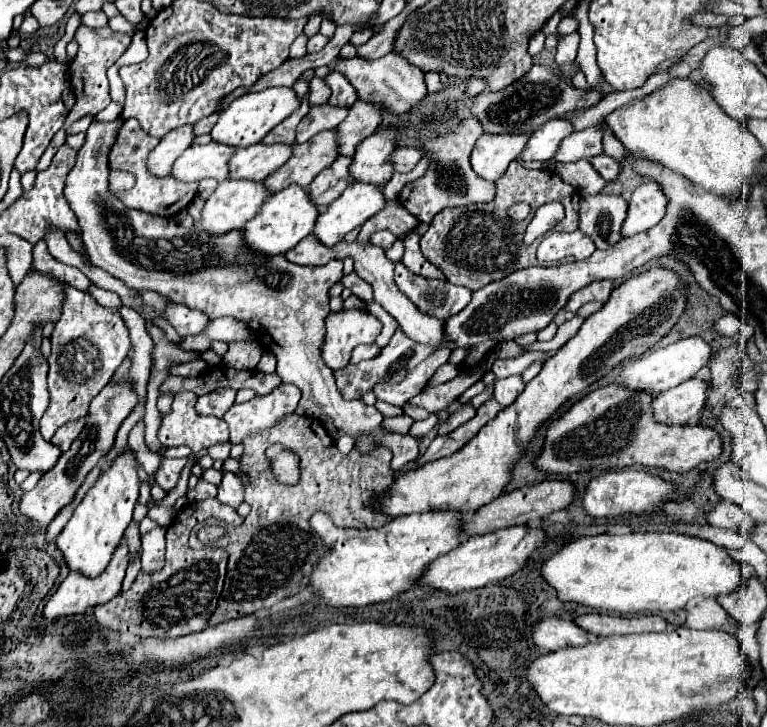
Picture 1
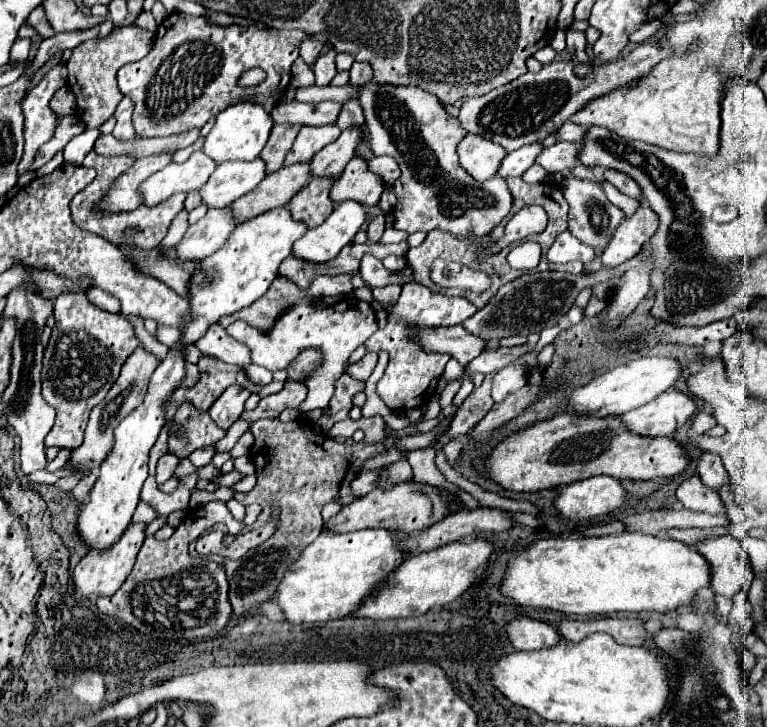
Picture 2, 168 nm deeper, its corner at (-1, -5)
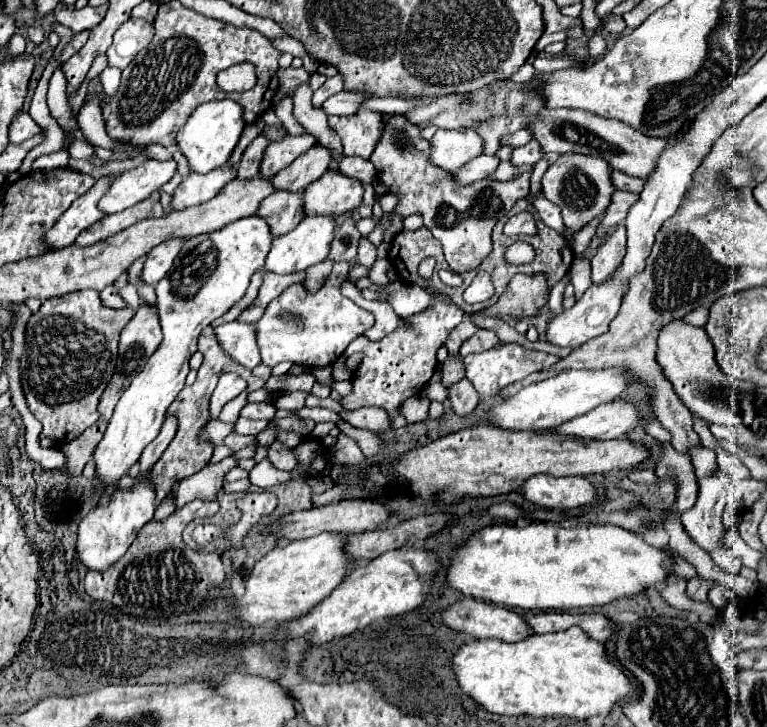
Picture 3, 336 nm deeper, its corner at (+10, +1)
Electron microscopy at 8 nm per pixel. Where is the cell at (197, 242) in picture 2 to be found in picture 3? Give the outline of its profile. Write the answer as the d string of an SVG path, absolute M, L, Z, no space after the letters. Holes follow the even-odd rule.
M173 238L173 240L167 240L159 246L155 246L149 254L147 254L147 262L145 262L145 268L139 276L139 280L143 284L149 284L149 286L155 286L171 268L175 256L179 254L181 246L183 246L185 240L179 240L179 238Z

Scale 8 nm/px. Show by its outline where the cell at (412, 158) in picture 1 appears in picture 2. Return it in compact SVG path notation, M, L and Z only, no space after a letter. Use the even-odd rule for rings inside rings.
M374 156L370 162L368 162L370 170L376 172L378 176L382 176L382 180L386 184L394 184L398 180L398 162L394 162L394 158L390 156Z

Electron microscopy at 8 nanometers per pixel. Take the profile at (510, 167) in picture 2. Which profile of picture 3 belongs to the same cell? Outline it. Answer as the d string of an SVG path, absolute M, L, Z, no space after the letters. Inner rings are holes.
M481 154L475 160L469 160L463 168L459 168L459 172L449 172L449 178L453 178L459 186L467 186L467 184L473 184L477 180L487 178L497 166L499 166L497 156Z

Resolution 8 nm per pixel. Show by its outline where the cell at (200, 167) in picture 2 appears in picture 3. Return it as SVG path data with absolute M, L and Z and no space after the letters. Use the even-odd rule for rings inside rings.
M145 160L133 170L123 172L99 200L99 208L105 216L121 212L125 208L135 206L137 202L145 200L151 192L159 190L165 182L173 178L177 170L175 160L159 162L159 160Z

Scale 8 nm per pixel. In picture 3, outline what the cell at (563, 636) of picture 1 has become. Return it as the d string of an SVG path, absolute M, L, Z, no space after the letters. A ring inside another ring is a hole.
M461 598L453 606L449 606L443 612L443 624L447 624L451 630L471 634L475 638L499 638L503 642L519 642L519 640L523 640L523 638L527 638L531 634L531 628L515 612L511 612L511 610L507 610L503 606L477 602L475 598Z

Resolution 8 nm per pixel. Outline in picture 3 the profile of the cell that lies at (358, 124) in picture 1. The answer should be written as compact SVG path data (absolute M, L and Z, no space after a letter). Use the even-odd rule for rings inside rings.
M315 144L309 152L299 156L291 166L287 166L283 172L275 174L271 178L273 190L305 190L311 182L323 176L327 172L331 162L331 152L319 144Z

